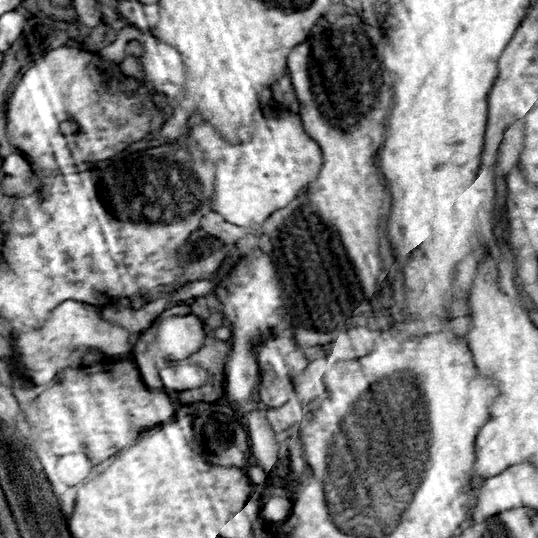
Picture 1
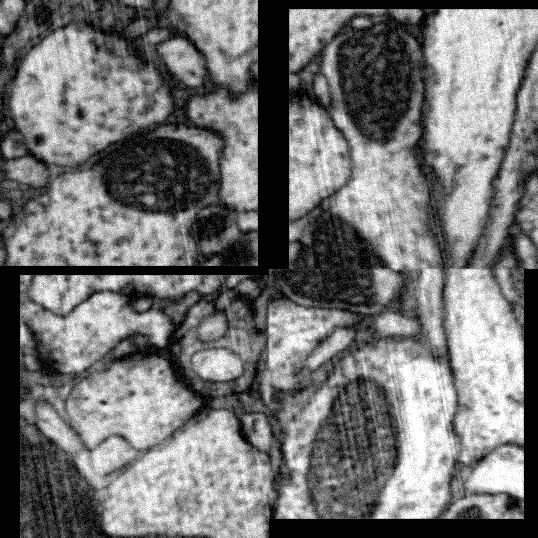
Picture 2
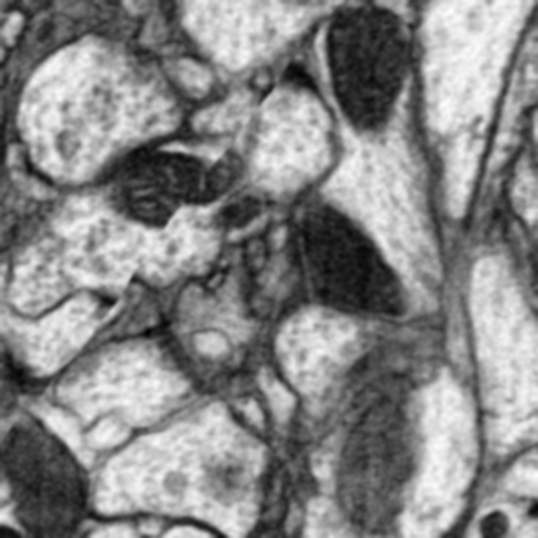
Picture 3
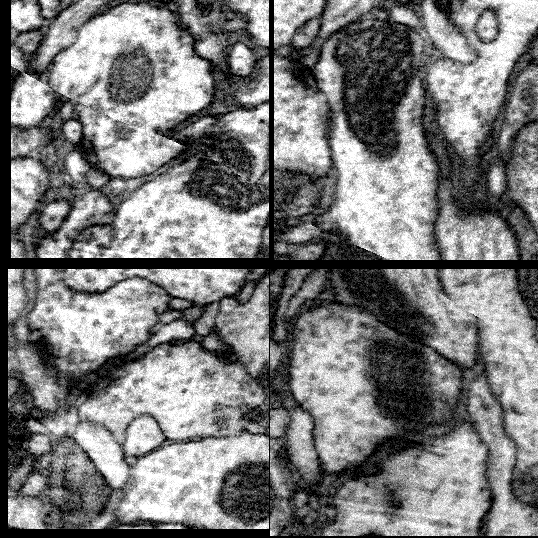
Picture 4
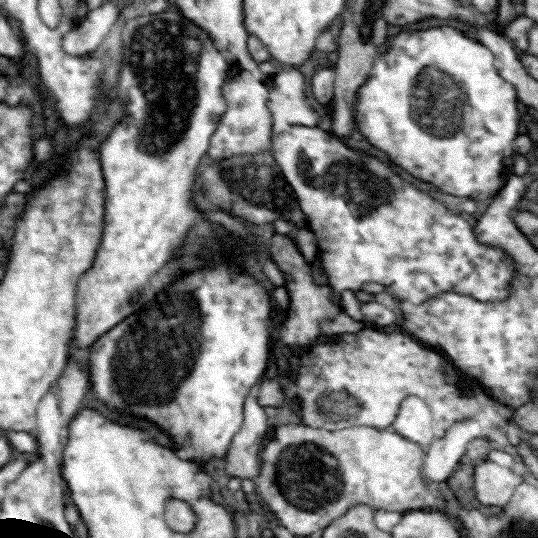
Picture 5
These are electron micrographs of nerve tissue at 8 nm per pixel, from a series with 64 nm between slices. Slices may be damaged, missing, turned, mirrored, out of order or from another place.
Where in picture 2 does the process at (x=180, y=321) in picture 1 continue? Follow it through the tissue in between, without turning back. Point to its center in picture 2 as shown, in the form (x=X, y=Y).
(x=215, y=327)

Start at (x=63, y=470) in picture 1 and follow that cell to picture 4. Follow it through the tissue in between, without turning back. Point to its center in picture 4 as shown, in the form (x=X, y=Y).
(x=144, y=436)

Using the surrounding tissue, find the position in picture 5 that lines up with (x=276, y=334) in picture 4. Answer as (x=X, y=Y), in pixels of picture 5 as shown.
(x=282, y=310)

